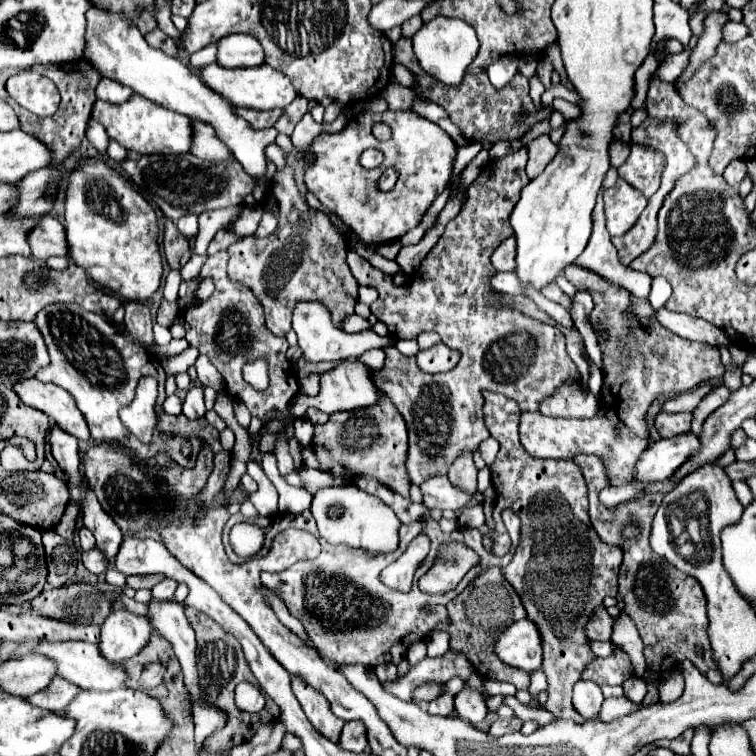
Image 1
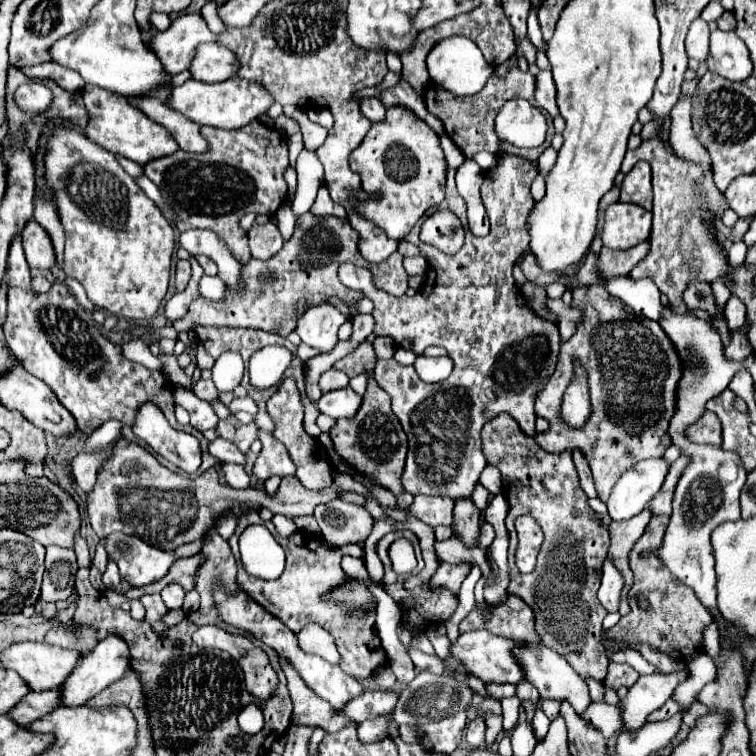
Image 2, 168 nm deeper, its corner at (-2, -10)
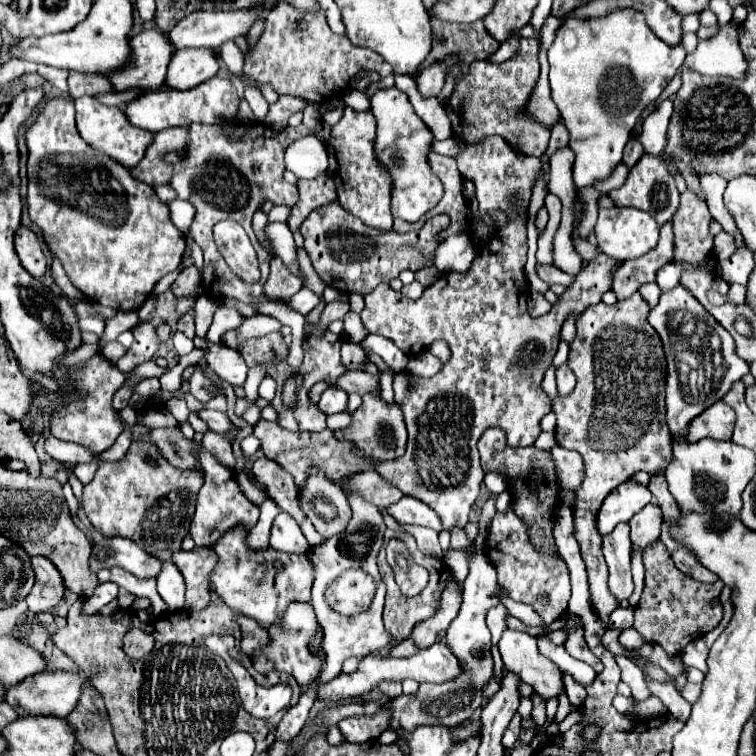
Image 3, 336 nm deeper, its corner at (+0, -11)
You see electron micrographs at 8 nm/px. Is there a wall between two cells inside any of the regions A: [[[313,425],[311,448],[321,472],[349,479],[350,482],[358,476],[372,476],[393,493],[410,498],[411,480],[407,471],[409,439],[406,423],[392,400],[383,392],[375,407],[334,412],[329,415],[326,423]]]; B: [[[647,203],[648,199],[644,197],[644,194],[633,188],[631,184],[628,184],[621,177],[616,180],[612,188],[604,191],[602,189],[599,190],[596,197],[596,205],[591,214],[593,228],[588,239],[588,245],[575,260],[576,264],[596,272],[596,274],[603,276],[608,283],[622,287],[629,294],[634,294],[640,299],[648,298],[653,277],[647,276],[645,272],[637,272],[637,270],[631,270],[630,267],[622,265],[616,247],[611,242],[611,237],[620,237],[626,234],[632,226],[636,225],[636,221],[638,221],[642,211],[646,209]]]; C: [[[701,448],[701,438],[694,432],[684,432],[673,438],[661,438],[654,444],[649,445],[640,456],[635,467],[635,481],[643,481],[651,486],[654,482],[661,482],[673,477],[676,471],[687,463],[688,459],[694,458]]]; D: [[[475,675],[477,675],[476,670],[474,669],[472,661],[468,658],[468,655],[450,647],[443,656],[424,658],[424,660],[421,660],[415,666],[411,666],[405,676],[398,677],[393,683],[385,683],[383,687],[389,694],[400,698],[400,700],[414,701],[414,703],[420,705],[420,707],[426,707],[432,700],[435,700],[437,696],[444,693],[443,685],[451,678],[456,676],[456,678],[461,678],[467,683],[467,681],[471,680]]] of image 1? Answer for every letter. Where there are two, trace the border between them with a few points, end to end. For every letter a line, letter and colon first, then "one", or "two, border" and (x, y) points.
A: one
B: two, border (603, 191), (602, 202), (605, 226), (611, 236)
C: one
D: two, border (442, 686), (437, 683), (422, 683), (412, 693), (413, 700)

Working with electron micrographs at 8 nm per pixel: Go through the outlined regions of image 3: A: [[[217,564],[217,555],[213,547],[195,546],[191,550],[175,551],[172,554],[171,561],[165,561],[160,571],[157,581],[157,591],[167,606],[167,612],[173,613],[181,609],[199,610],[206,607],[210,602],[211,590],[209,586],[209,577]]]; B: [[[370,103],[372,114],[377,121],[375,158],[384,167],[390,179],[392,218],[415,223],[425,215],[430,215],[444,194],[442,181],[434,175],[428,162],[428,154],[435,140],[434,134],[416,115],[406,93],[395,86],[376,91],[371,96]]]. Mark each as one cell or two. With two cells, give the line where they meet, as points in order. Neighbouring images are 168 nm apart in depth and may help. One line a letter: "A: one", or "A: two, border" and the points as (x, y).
A: two, border (171, 561), (184, 581), (185, 607)
B: one

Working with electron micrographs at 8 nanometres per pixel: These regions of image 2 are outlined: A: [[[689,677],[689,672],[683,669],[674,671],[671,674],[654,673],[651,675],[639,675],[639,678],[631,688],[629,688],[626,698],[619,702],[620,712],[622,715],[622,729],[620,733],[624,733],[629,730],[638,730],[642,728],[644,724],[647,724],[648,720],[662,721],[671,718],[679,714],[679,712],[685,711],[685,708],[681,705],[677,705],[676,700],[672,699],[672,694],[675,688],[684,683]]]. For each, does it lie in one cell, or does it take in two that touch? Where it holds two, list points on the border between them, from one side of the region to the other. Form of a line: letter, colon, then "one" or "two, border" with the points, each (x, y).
A: two, border (670, 697), (654, 709), (647, 716), (648, 719)

